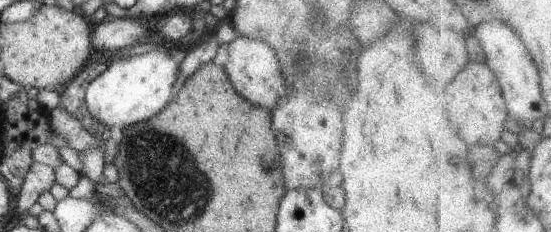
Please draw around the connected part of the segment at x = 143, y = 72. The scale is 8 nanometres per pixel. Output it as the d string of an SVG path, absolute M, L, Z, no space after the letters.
M156 44L155 49L149 53L129 56L127 59L121 57L117 61L109 63L108 68L87 86L85 103L87 104L89 115L95 117L105 127L116 126L122 129L122 131L125 131L125 127L129 127L129 125L147 121L153 115L157 115L158 112L167 107L169 99L173 99L175 77L177 77L177 71L181 67L181 61L185 57L185 52L166 49L160 44Z

